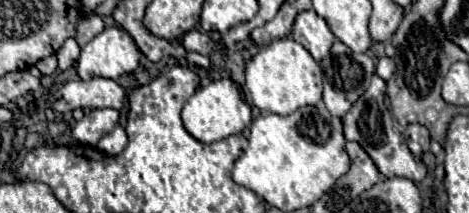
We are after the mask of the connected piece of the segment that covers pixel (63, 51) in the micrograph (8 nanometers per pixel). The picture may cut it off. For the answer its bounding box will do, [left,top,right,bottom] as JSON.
[57,37,79,71]

